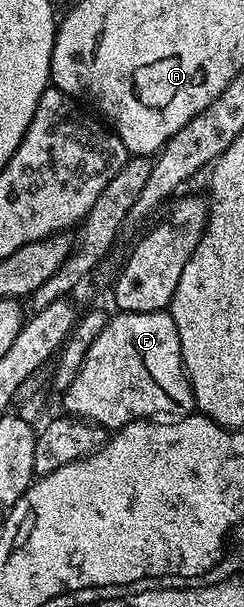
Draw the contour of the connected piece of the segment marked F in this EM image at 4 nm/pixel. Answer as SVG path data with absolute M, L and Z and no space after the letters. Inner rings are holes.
M158 310L144 314L116 313L108 317L101 336L93 340L93 348L85 356L81 364L81 372L77 372L77 380L69 384L67 390L62 391L63 406L68 415L85 418L88 422L97 422L114 432L130 422L141 422L154 419L156 416L183 416L196 409L195 397L191 381L187 379L187 372L183 368L181 356L181 340L177 336L177 324L170 313ZM119 366L129 373L135 374L135 402L127 398L123 390L119 390Z

